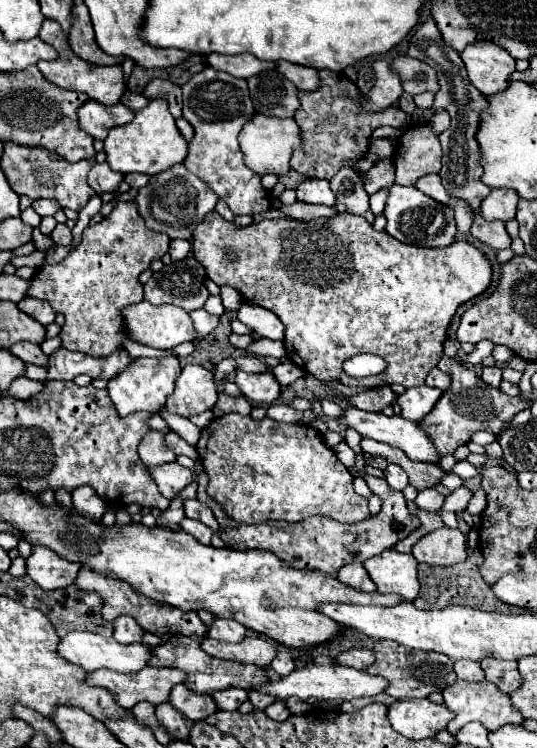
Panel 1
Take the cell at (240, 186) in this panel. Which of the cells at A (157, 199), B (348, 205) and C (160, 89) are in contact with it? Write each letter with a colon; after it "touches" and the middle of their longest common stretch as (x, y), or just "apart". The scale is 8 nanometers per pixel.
A: touches (201, 181)
B: apart
C: touches (181, 101)

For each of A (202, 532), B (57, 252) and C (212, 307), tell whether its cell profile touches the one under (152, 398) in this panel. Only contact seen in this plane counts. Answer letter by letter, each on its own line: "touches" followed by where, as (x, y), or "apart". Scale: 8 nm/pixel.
A: apart
B: apart
C: apart

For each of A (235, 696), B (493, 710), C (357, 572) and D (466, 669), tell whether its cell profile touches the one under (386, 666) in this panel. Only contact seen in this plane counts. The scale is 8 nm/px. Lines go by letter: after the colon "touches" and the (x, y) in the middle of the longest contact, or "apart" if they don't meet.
A: apart
B: touches (449, 685)
C: apart
D: touches (454, 670)

